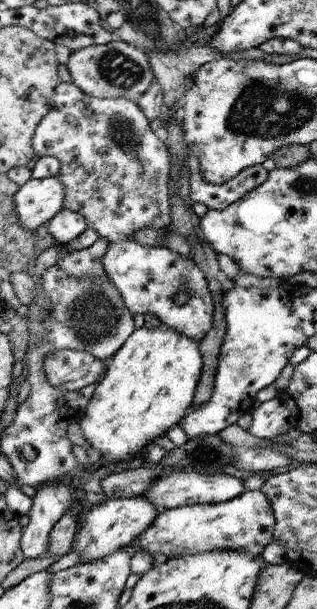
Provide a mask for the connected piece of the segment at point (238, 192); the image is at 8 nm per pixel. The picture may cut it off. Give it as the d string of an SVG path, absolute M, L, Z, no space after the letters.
M191 154L188 163L192 174L191 198L193 202L202 202L208 209L219 211L240 200L251 190L258 188L269 173L262 164L259 164L241 170L235 177L222 184L212 184L203 179L196 155Z

